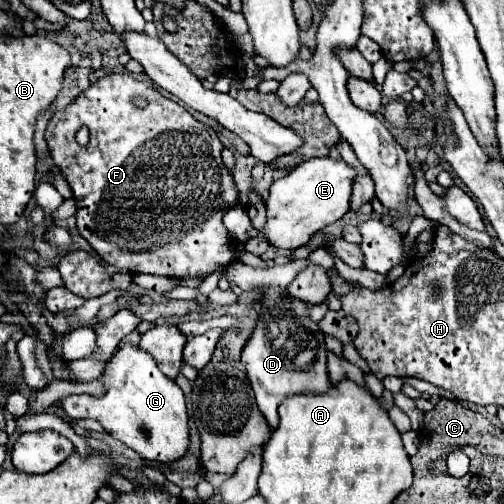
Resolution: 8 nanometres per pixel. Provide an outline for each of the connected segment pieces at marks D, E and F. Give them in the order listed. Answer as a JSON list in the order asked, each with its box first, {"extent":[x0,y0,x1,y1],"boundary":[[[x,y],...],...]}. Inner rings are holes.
[{"extent":[242,288,330,428],"boundary":[[[268,288],[260,300],[258,312],[258,326],[250,340],[242,350],[242,364],[246,366],[246,374],[250,378],[250,386],[256,396],[256,404],[264,418],[268,420],[270,428],[276,428],[278,422],[278,406],[290,394],[320,394],[330,390],[328,370],[326,370],[326,346],[324,334],[320,332],[318,324],[308,318],[308,306],[304,302],[286,296],[282,288]],[[314,352],[314,360],[306,370],[294,364],[296,354]]]},{"extent":[264,158,356,250],"boundary":[[[312,158],[294,166],[286,176],[274,180],[270,186],[270,196],[266,200],[268,222],[264,226],[264,234],[268,242],[276,248],[294,250],[304,246],[310,236],[324,226],[340,220],[348,212],[354,178],[356,170],[342,158]]]},{"extent":[46,74,238,278],"boundary":[[[108,74],[104,78],[100,78],[96,84],[92,84],[88,90],[84,90],[72,104],[68,104],[64,110],[56,112],[50,122],[48,122],[48,128],[46,128],[46,142],[52,150],[52,156],[54,156],[54,162],[56,166],[62,170],[62,176],[68,180],[72,192],[74,192],[74,200],[76,200],[76,226],[78,226],[78,232],[84,240],[88,240],[88,244],[98,252],[98,256],[108,262],[110,266],[114,266],[116,270],[128,270],[132,274],[136,272],[146,272],[146,274],[156,274],[156,276],[168,276],[168,278],[206,278],[210,276],[212,272],[216,272],[218,268],[224,268],[224,266],[230,266],[232,260],[234,260],[234,240],[230,238],[224,222],[222,222],[222,216],[238,202],[238,188],[234,184],[234,178],[230,174],[230,170],[226,168],[226,164],[222,162],[222,142],[218,138],[218,134],[202,124],[200,120],[196,120],[186,108],[182,108],[180,104],[176,104],[174,100],[166,98],[164,94],[160,94],[154,86],[148,86],[146,82],[140,82],[136,80],[132,74]],[[144,94],[148,106],[144,108],[138,108],[134,104],[136,96]],[[86,126],[90,130],[90,142],[88,146],[80,146],[78,142],[74,142],[74,134]]]}]

